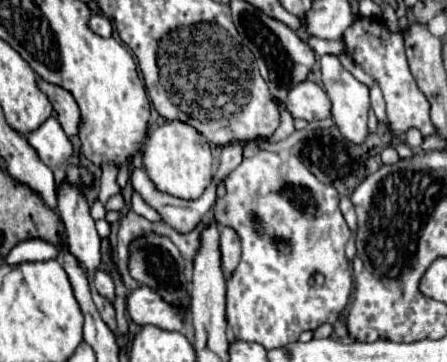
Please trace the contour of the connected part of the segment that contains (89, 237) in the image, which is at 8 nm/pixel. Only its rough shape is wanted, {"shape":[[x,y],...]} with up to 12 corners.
{"shape":[[62,183],[58,213],[66,243],[94,281],[100,237],[80,189]]}

